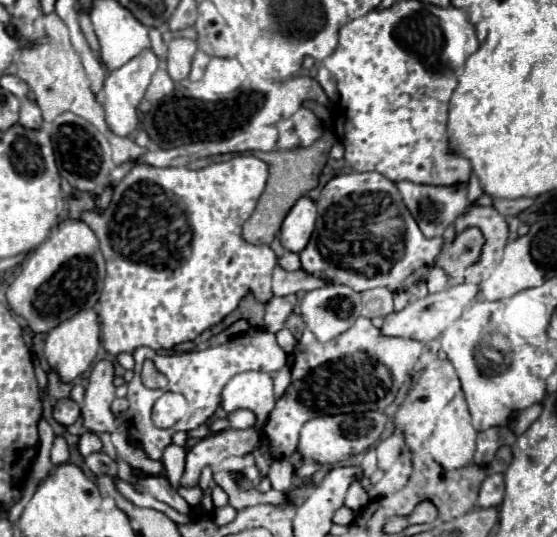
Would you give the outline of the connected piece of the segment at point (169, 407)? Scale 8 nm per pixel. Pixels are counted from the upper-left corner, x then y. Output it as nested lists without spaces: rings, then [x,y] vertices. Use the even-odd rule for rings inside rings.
[[[164,393],[152,407],[152,421],[160,429],[172,427],[176,421],[180,421],[186,413],[186,401],[182,393]]]

